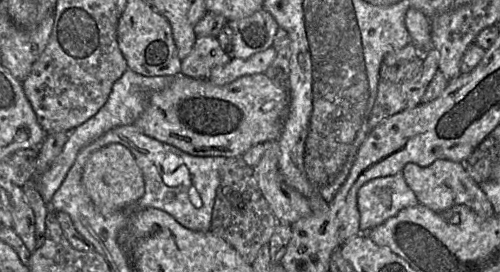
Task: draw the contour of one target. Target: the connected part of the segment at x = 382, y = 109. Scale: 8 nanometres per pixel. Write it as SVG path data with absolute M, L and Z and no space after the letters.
M432 49L422 54L421 58L423 61L422 71L413 81L392 83L380 79L377 97L368 120L369 131L385 118L421 103L421 98L429 83L438 72L439 53Z

